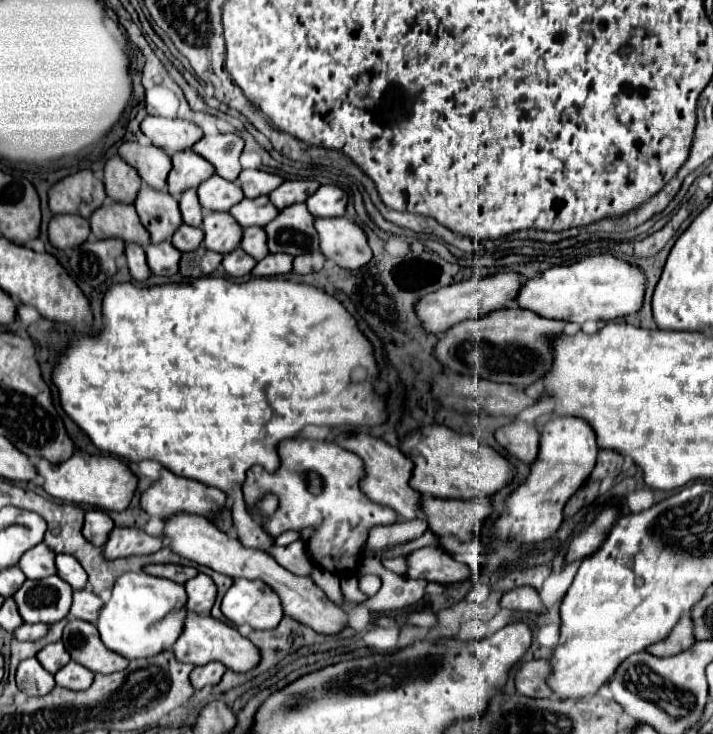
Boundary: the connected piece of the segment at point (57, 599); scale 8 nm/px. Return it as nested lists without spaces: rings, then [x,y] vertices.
[[[47,576],[43,580],[25,580],[13,594],[19,614],[25,622],[53,624],[67,616],[71,608],[73,588],[59,576]]]

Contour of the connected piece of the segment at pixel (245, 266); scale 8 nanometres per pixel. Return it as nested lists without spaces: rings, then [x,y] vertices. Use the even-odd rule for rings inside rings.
[[[235,248],[233,252],[225,254],[221,264],[229,276],[245,276],[255,266],[255,260],[249,254],[245,254],[241,248]]]

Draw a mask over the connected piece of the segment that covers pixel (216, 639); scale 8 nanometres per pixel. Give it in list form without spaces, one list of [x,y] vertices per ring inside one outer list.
[[[189,612],[185,616],[185,626],[177,642],[173,644],[173,654],[179,662],[187,662],[193,666],[203,666],[211,660],[217,660],[235,672],[247,672],[259,662],[259,650],[255,648],[255,644],[243,638],[233,626],[221,620],[215,620],[213,616],[201,616],[195,612]]]

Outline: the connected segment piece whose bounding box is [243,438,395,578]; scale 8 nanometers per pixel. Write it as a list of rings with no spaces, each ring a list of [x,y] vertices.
[[[289,438],[279,442],[277,454],[281,464],[275,472],[267,472],[263,466],[247,470],[247,480],[243,484],[245,500],[255,502],[259,496],[275,492],[279,496],[279,508],[267,522],[269,534],[279,536],[285,530],[315,526],[309,546],[323,546],[323,558],[315,558],[313,562],[321,570],[329,570],[339,578],[353,576],[359,564],[359,546],[367,540],[367,530],[375,524],[395,522],[395,512],[367,500],[365,494],[359,494],[357,484],[363,478],[363,462],[335,442]]]

